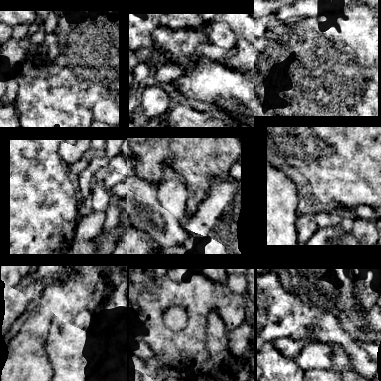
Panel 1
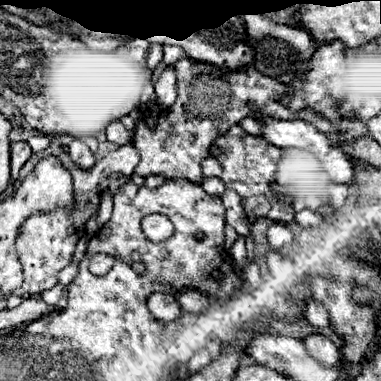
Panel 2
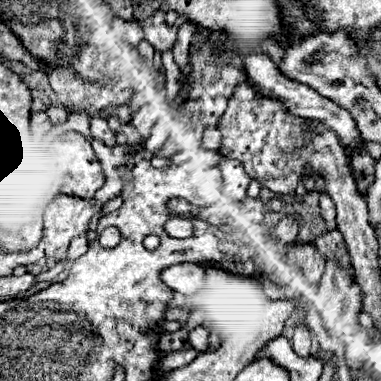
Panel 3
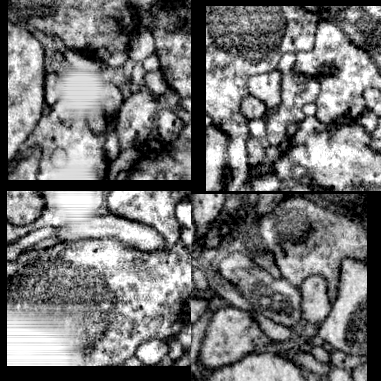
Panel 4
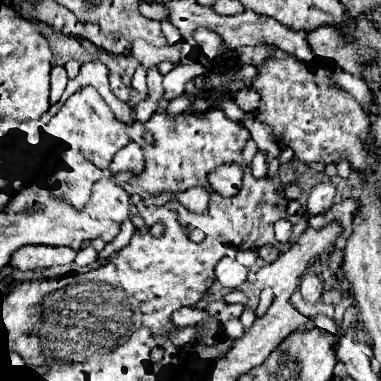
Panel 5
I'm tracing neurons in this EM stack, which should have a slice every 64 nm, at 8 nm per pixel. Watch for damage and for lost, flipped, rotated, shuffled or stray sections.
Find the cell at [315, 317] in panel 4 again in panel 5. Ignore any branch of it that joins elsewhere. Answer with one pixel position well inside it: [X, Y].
[311, 288]

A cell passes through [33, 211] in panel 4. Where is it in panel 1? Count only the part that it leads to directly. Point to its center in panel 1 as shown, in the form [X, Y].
[25, 371]

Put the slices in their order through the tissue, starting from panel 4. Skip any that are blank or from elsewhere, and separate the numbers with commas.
4, 1, 2, 3, 5

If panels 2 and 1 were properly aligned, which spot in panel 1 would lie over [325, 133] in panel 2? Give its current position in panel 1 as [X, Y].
[347, 358]

